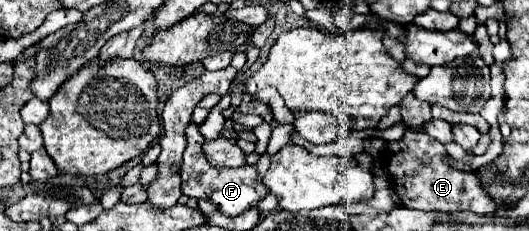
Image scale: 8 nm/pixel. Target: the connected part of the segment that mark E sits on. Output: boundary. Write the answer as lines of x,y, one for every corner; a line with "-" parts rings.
409,95
407,105
401,107
405,135
399,141
387,143
387,159
393,155
403,155
403,183
395,185
395,191
399,195
401,205
423,209
423,211
473,211
473,213
495,213
497,205
495,201
483,193
481,183
477,181
475,173
461,171
451,165
451,159
445,151
445,145
429,137
423,127
431,119
431,105
425,101
419,101
419,113
417,113
417,101
413,95

